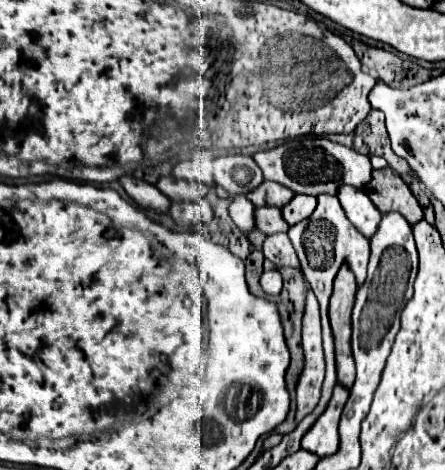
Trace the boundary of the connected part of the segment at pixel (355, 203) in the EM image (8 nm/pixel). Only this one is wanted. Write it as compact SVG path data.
M342 185L336 197L340 199L342 209L346 217L354 223L354 227L364 237L370 239L376 233L376 227L380 223L380 211L370 201L370 197L362 189L356 189L352 185Z

